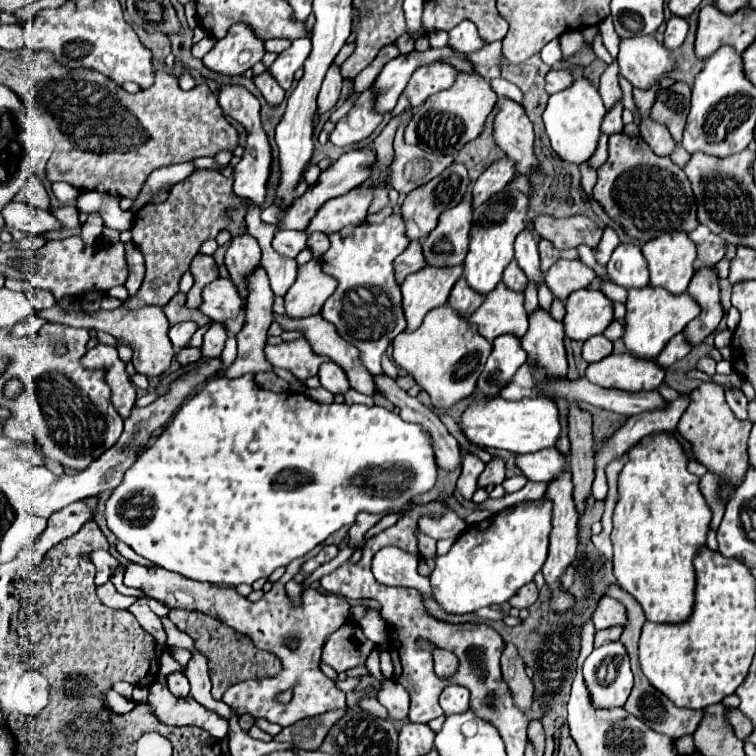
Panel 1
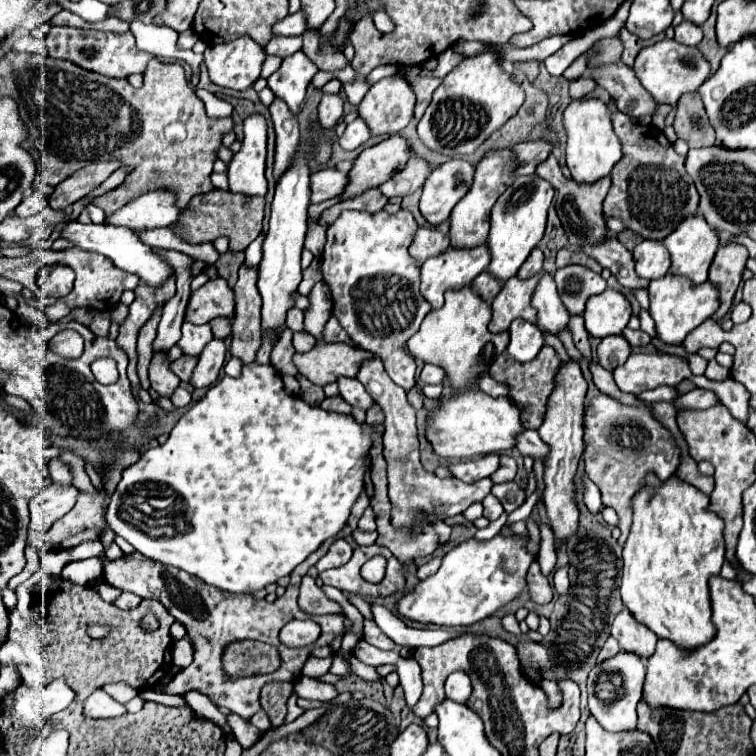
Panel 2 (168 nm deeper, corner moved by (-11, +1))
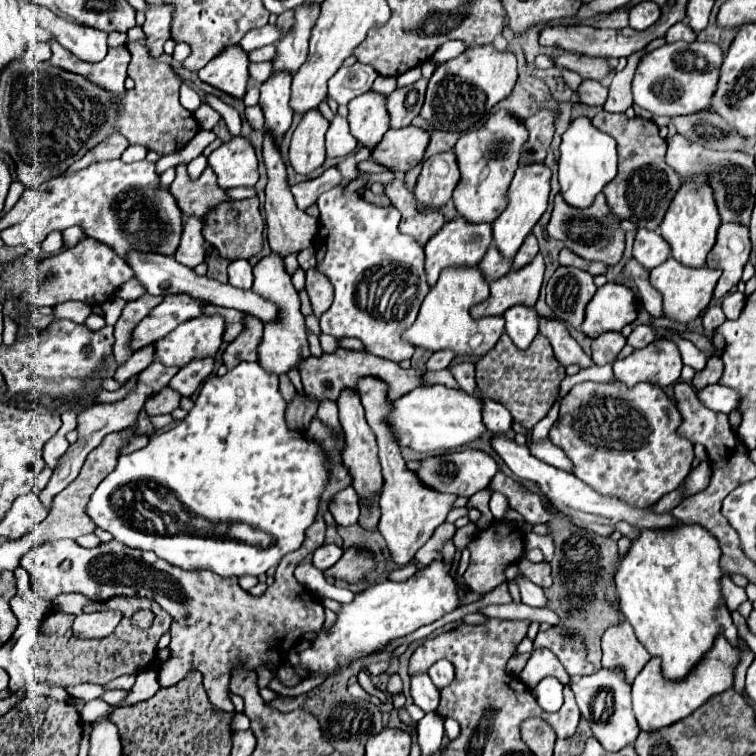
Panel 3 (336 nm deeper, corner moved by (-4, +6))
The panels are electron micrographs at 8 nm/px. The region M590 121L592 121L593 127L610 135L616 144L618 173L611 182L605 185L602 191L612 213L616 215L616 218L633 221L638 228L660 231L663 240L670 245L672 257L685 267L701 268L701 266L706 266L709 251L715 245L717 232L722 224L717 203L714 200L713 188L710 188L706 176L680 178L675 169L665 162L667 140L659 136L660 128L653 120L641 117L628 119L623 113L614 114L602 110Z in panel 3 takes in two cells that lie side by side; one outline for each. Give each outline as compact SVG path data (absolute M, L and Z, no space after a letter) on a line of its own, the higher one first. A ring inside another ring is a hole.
M606 110L599 111L597 115L590 119L593 127L596 127L603 133L607 133L615 141L618 153L618 173L611 182L603 188L603 194L612 213L616 218L629 220L636 223L638 228L650 230L658 230L659 225L663 221L666 209L671 204L673 196L681 187L681 178L673 167L665 162L667 152L667 140L659 136L659 127L653 120L643 119L641 117L633 117L628 119L625 114L608 113Z
M706 176L681 178L681 187L673 196L671 204L666 209L663 221L659 225L663 240L669 243L672 257L690 268L701 268L706 266L709 251L713 249L717 232L722 224L721 216L716 200L714 200L713 188L710 188Z

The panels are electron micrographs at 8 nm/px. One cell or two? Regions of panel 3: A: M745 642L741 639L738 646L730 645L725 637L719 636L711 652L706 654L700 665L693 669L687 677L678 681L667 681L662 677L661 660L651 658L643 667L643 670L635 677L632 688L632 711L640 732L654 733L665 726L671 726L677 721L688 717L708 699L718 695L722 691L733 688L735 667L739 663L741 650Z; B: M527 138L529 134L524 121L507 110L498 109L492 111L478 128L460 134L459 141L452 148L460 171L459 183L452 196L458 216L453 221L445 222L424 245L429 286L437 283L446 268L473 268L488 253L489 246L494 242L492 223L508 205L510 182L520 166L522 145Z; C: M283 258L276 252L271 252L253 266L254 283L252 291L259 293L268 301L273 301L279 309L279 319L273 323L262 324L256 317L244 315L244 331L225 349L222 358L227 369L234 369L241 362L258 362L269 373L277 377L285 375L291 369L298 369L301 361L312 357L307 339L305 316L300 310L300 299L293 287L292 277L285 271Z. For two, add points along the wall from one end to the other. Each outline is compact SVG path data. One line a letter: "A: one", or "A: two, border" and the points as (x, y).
A: one
B: two, border (458, 216), (461, 215), (470, 222), (486, 221), (491, 224)
C: two, border (264, 324), (261, 339), (257, 344), (258, 361)

